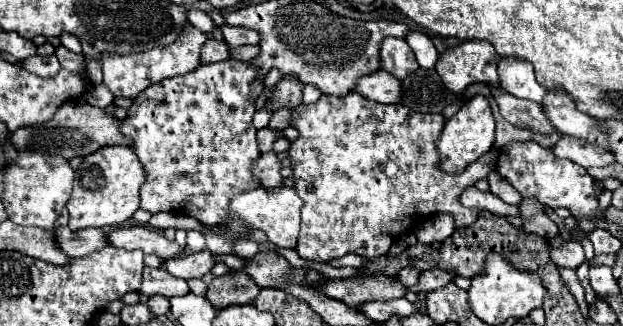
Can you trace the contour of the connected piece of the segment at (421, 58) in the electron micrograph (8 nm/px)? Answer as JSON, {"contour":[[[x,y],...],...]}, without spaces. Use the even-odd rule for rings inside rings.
{"contour":[[[411,31],[405,37],[405,41],[413,49],[419,67],[423,67],[423,69],[433,69],[435,67],[439,53],[433,45],[433,39],[429,35],[419,33],[419,31]]]}

